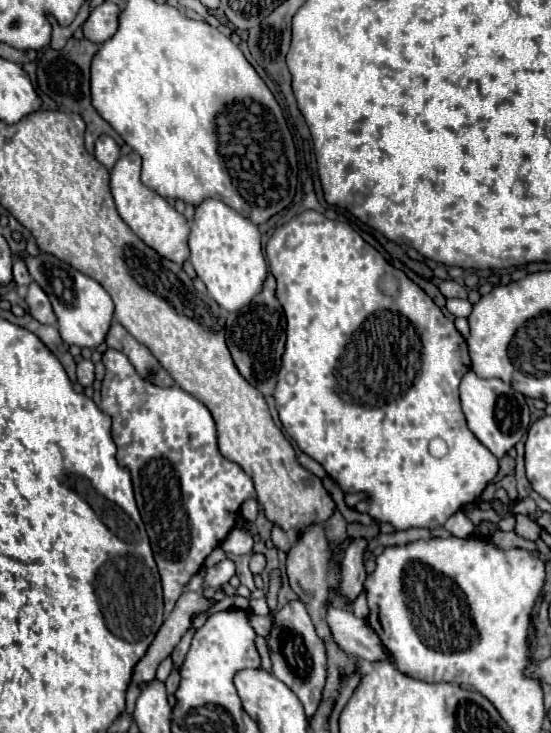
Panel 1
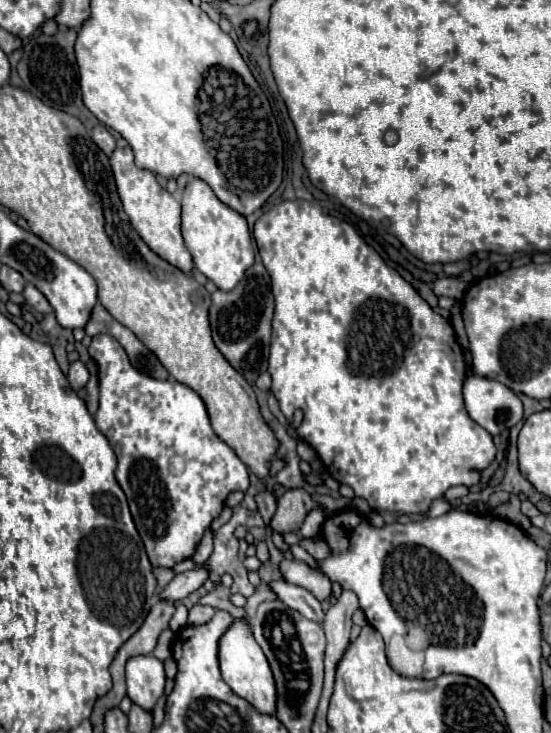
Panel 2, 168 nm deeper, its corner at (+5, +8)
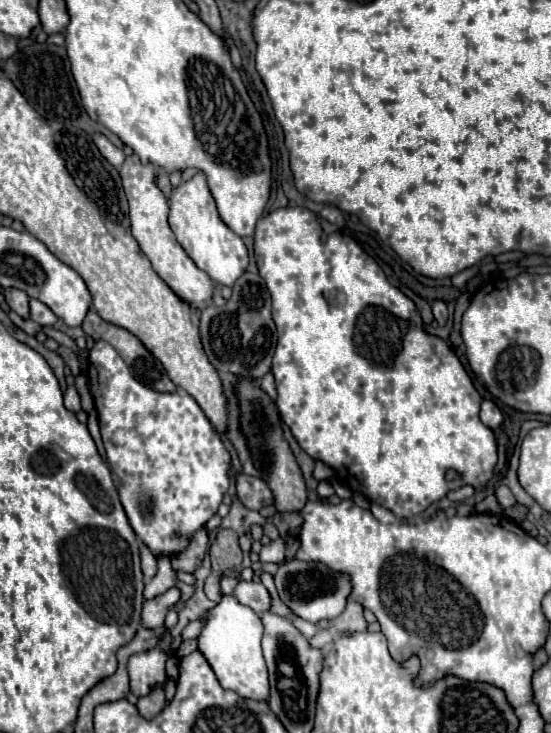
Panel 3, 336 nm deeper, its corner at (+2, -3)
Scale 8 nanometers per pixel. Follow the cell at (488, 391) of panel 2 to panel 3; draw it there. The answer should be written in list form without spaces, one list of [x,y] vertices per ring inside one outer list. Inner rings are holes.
[[[482,401],[482,409],[480,409],[480,419],[486,427],[496,429],[502,423],[502,411],[498,409],[498,405],[494,401]]]

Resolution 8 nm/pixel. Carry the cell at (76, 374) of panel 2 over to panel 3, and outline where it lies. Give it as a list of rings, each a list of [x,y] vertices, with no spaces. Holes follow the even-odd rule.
[[[68,387],[66,389],[66,393],[64,393],[64,405],[72,413],[78,413],[80,411],[80,397],[78,397],[78,391],[74,387]]]

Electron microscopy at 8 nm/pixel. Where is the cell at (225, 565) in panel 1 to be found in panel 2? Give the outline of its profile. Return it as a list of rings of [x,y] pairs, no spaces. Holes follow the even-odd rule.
[[[203,564],[195,566],[193,570],[189,572],[183,572],[183,574],[177,574],[171,584],[159,594],[159,598],[163,600],[171,600],[171,602],[179,602],[183,598],[187,598],[191,592],[199,590],[205,580],[209,578],[209,568],[205,568]]]

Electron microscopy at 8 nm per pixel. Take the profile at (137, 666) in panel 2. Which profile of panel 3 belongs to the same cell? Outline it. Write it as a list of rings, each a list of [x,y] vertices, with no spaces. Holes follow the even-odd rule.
[[[154,647],[152,651],[136,653],[128,659],[130,689],[134,695],[144,697],[152,691],[156,683],[166,681],[166,671],[164,671],[166,659],[168,659],[168,653],[158,647]]]

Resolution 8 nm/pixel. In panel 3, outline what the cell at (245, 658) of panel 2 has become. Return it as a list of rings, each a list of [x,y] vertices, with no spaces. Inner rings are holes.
[[[224,595],[220,603],[202,615],[202,619],[204,627],[198,635],[198,651],[210,663],[220,685],[246,699],[268,699],[268,671],[260,647],[264,627],[260,617],[250,607],[238,603],[234,595]]]

